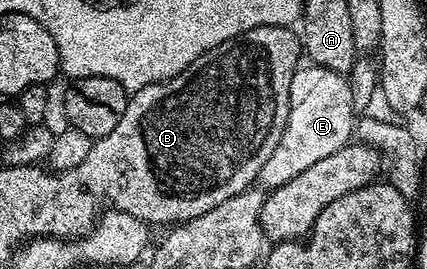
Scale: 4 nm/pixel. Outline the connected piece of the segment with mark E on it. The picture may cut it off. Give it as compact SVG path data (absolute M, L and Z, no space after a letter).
M307 65L297 68L290 83L290 99L288 103L287 129L283 131L279 144L274 147L274 152L267 158L266 165L259 170L257 184L265 190L281 187L291 178L298 176L303 170L308 169L317 161L330 157L338 149L347 146L354 135L356 112L352 107L352 96L347 78L339 71Z

